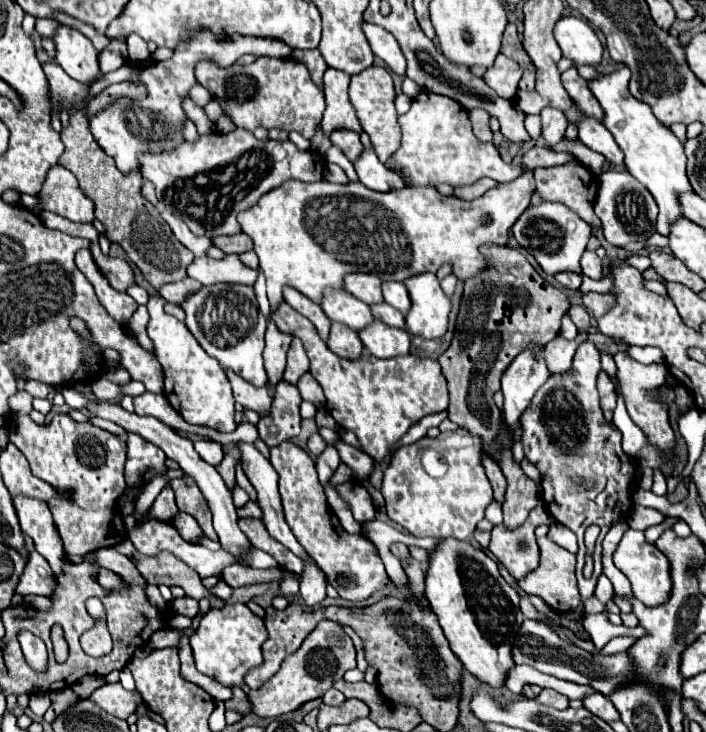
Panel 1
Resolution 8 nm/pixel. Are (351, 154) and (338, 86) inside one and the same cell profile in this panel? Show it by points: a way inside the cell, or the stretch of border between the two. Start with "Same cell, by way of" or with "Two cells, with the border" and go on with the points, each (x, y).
Two cells, with the border (329, 135), (334, 130), (339, 130), (340, 128), (353, 130), (354, 132), (357, 132), (360, 135)

